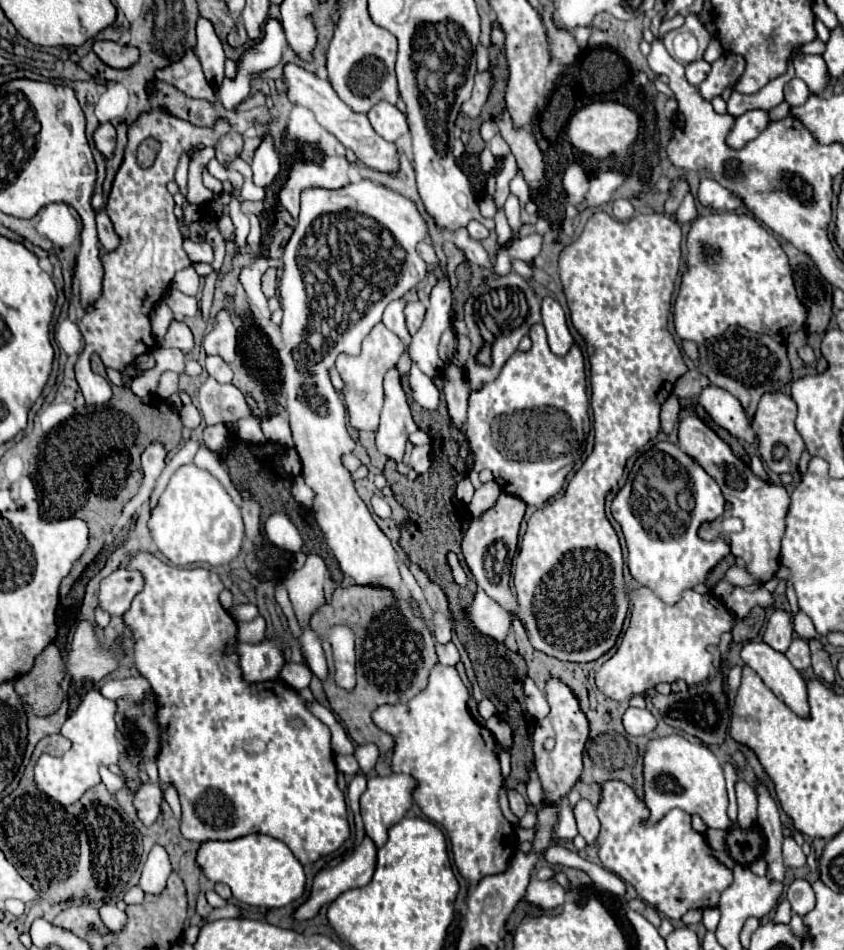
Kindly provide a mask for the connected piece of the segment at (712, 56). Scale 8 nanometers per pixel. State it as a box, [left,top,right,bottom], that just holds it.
[702,37,724,63]

